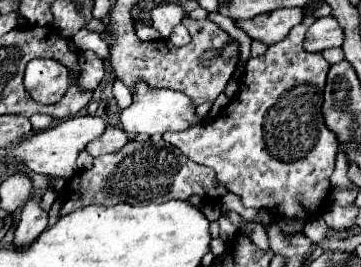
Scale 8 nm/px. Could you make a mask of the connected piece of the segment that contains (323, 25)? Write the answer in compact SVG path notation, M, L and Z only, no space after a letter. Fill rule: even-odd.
M332 16L316 20L304 38L304 50L306 52L322 52L326 48L340 46L344 42L342 28L338 28L338 22Z

